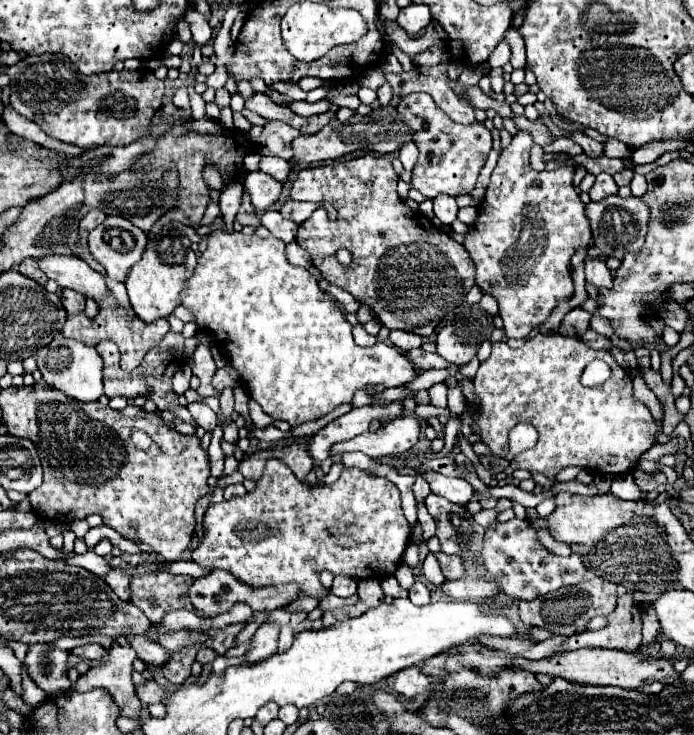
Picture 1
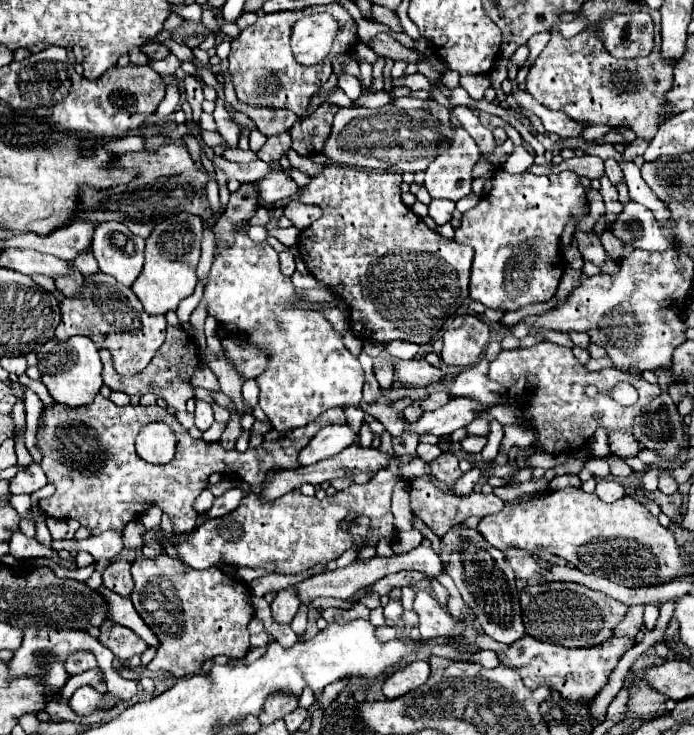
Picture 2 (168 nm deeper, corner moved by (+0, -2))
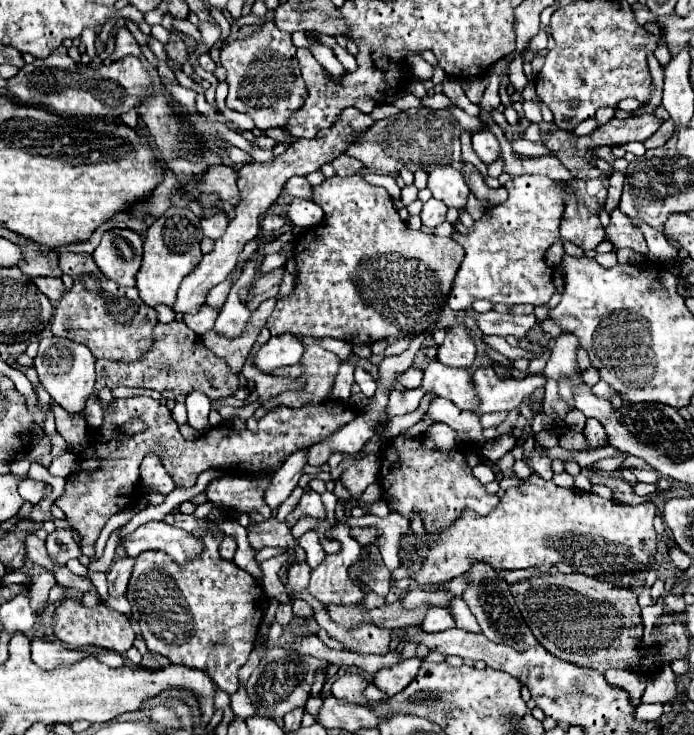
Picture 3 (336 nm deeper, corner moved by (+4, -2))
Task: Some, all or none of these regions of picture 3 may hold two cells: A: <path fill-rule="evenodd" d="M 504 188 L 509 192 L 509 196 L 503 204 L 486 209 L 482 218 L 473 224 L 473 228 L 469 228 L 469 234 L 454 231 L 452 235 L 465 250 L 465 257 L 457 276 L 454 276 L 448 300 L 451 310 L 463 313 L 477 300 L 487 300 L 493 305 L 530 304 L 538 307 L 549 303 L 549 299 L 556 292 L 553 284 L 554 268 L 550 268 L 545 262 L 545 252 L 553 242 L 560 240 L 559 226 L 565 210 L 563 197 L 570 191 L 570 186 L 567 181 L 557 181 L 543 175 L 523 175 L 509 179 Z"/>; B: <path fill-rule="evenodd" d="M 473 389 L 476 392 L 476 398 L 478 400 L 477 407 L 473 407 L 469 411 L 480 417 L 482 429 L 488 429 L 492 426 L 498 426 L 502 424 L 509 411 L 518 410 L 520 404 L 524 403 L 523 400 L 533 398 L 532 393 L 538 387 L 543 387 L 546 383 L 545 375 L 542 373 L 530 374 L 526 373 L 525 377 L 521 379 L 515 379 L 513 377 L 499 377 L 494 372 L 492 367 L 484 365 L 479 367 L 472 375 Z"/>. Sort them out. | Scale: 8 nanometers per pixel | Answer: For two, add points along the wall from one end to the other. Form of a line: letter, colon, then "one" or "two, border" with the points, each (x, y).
A: one
B: two, border (508, 412), (491, 411), (479, 416)

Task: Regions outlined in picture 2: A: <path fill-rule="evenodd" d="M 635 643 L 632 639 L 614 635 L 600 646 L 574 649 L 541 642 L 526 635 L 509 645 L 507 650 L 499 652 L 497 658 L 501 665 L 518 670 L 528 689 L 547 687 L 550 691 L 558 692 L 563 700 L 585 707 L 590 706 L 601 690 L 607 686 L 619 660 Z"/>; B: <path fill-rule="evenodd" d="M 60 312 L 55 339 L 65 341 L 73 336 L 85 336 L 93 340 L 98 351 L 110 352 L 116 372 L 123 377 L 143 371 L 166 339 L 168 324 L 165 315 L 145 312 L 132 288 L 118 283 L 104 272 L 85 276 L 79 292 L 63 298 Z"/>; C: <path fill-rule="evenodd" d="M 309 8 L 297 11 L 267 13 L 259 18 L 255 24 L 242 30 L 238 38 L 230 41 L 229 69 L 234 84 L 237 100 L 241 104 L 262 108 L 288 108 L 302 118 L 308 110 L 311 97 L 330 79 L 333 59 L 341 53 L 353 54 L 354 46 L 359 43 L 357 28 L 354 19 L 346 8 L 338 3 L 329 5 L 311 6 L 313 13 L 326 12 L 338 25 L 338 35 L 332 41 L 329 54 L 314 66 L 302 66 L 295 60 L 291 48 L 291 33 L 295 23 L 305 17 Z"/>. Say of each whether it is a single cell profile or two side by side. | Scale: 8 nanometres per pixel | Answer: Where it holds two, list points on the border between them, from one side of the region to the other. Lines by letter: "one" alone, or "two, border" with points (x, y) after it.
A: one
B: one
C: one

